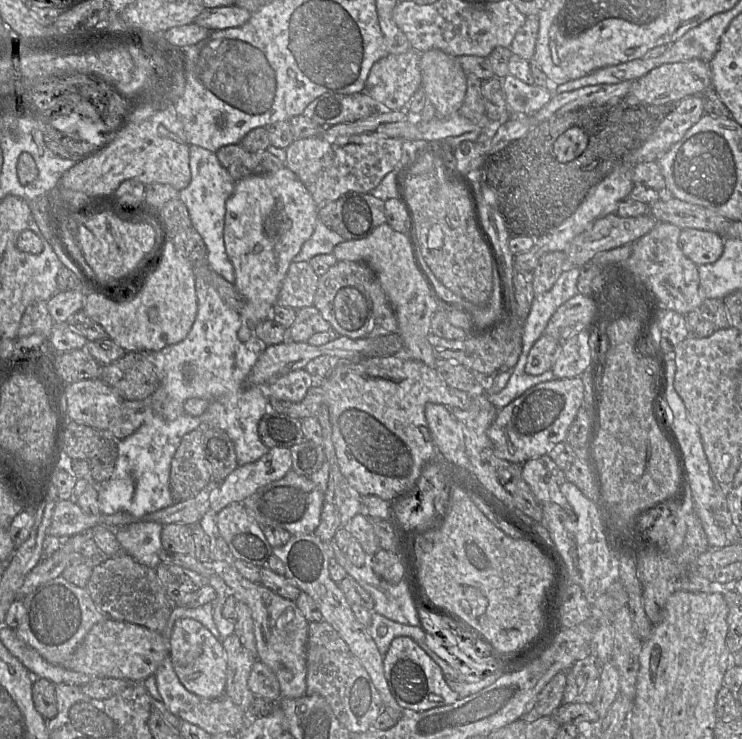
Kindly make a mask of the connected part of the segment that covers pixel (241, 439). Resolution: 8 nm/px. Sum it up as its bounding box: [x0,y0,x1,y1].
[96,277,270,517]

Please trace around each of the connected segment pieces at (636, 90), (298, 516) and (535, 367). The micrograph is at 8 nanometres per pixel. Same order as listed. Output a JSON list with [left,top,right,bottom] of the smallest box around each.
[[623,59,712,105],[243,470,324,535],[525,333,563,375]]

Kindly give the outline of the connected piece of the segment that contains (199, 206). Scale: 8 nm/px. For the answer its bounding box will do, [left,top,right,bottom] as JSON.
[179,146,235,284]

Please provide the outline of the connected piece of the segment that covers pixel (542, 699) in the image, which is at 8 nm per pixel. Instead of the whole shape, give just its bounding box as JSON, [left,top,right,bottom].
[522,672,567,722]

